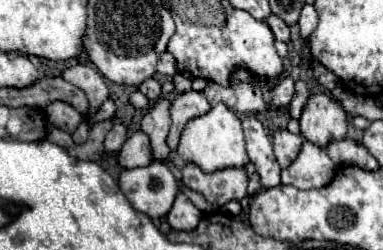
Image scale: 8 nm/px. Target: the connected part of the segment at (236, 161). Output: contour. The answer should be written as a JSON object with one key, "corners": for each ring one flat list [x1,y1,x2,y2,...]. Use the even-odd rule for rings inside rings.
{"corners":[[225,104,213,106,205,116,197,116,185,124,185,132,181,132,179,146,169,152,169,162,175,168,183,168,187,162,197,164,203,172,217,172,217,168,243,168,249,164,245,152,245,138,239,116,229,110]]}

